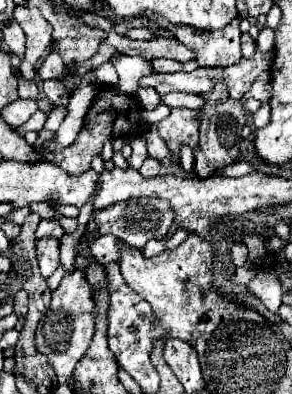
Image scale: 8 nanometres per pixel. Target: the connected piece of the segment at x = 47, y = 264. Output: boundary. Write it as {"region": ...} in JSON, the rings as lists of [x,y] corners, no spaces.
{"region":[[[46,238],[36,242],[38,264],[44,278],[48,278],[60,266],[60,242],[56,238]]]}

